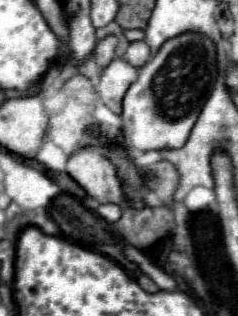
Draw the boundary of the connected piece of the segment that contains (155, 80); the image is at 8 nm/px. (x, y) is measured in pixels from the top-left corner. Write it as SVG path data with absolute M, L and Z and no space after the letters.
M180 34L176 38L170 38L168 42L164 42L164 46L160 48L160 52L156 56L150 58L150 62L146 62L146 66L140 68L138 80L128 88L124 102L122 102L122 134L126 138L126 142L142 152L150 152L150 150L168 150L168 148L182 148L184 142L190 136L190 130L204 106L204 98L208 98L210 88L206 86L214 86L218 68L216 68L216 48L212 44L212 40L208 40L202 34Z

